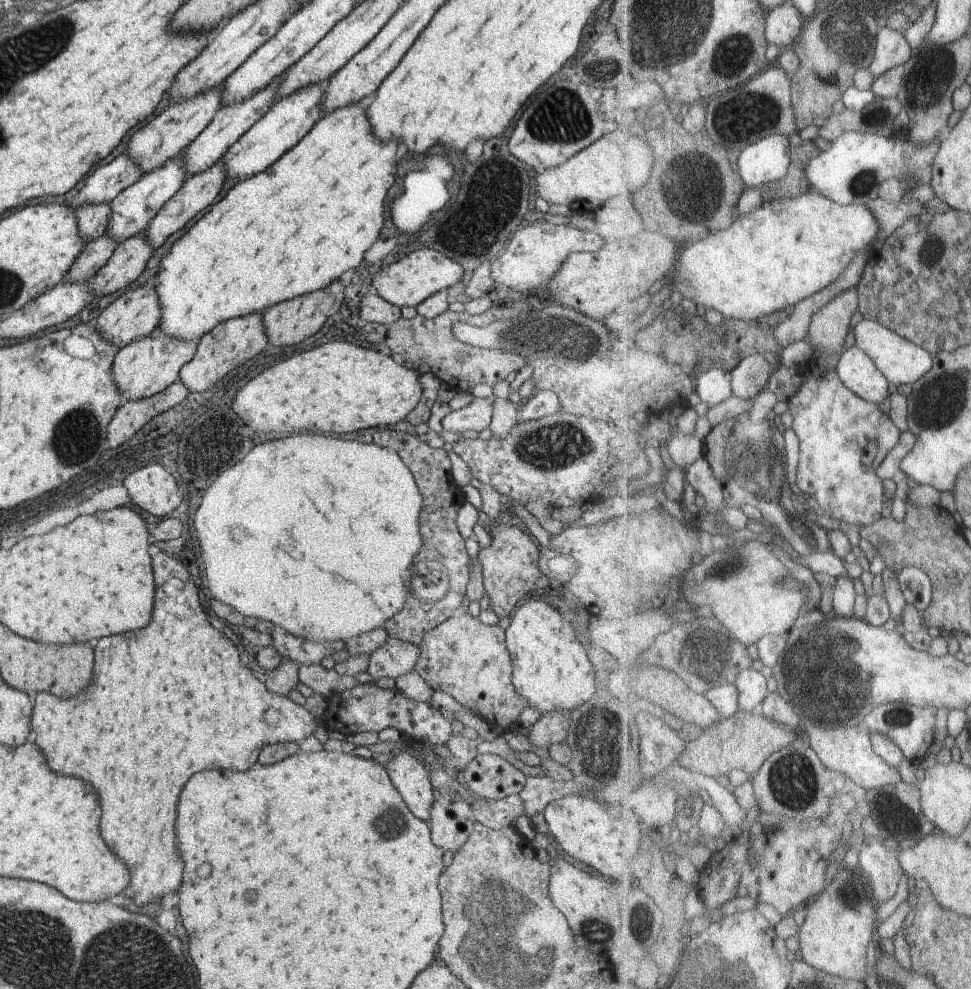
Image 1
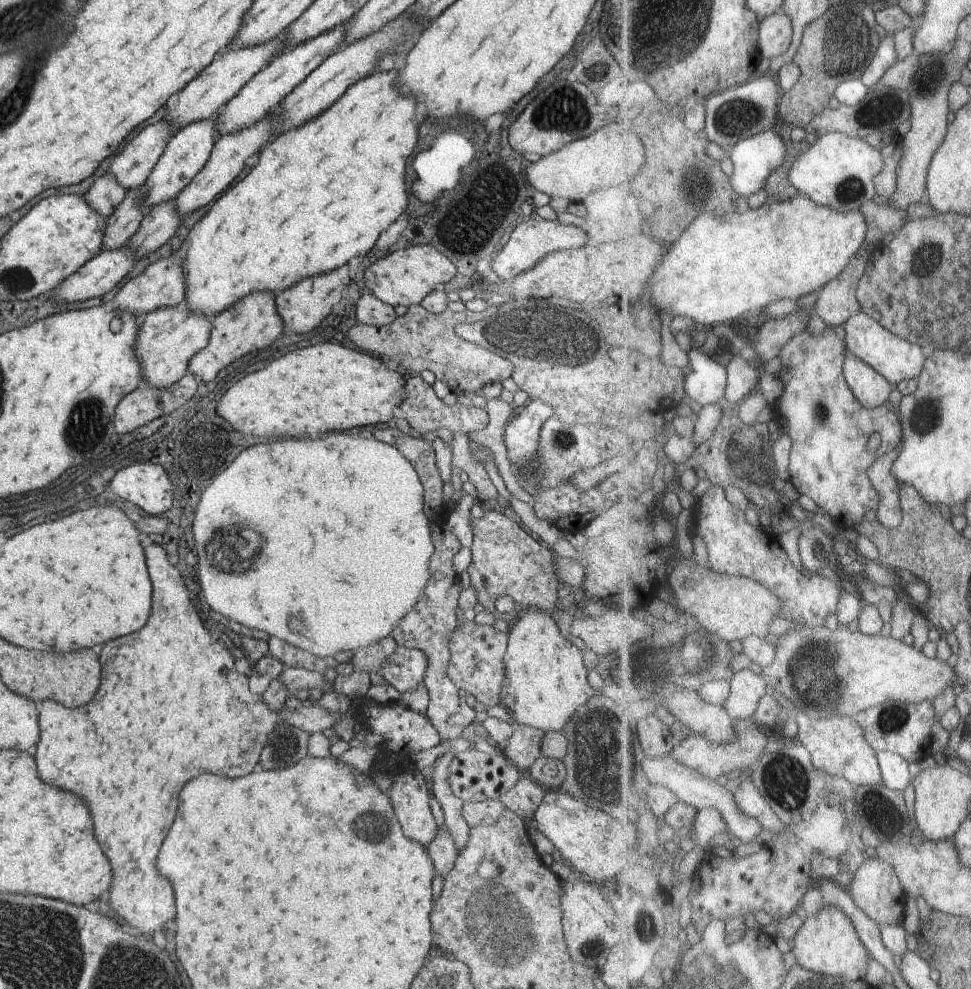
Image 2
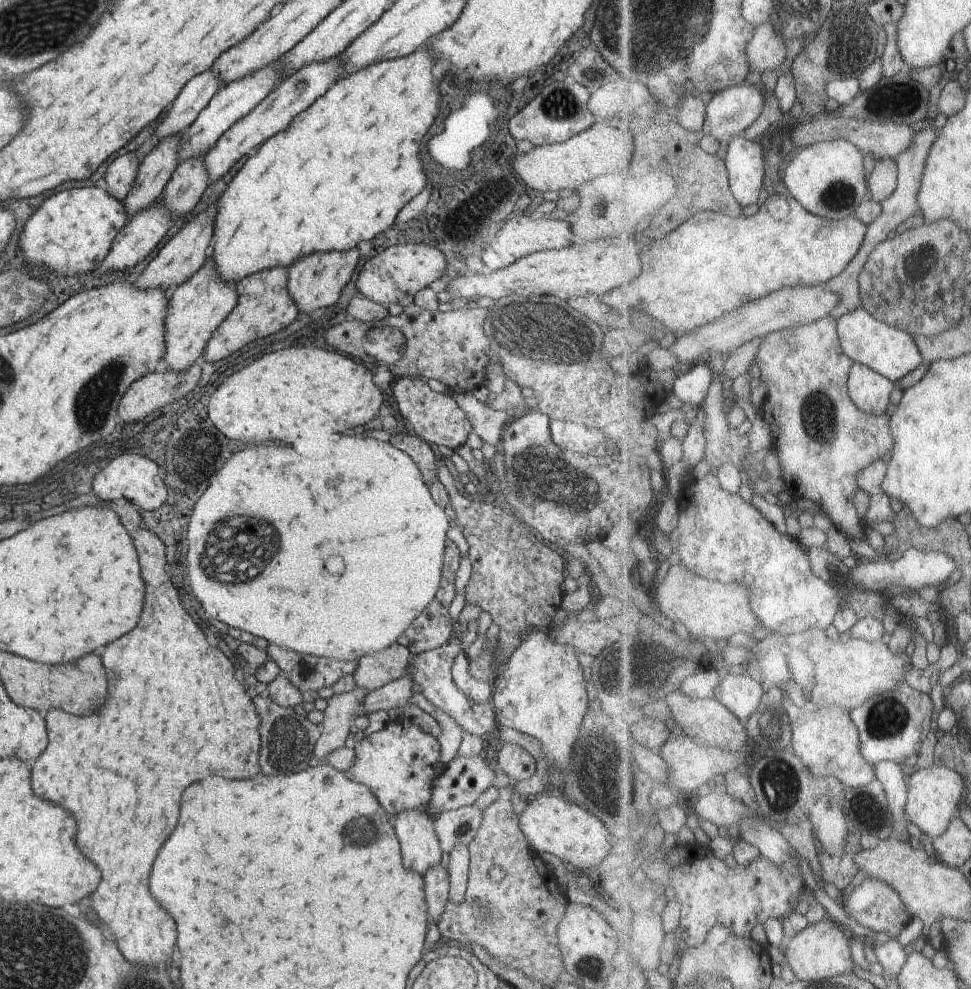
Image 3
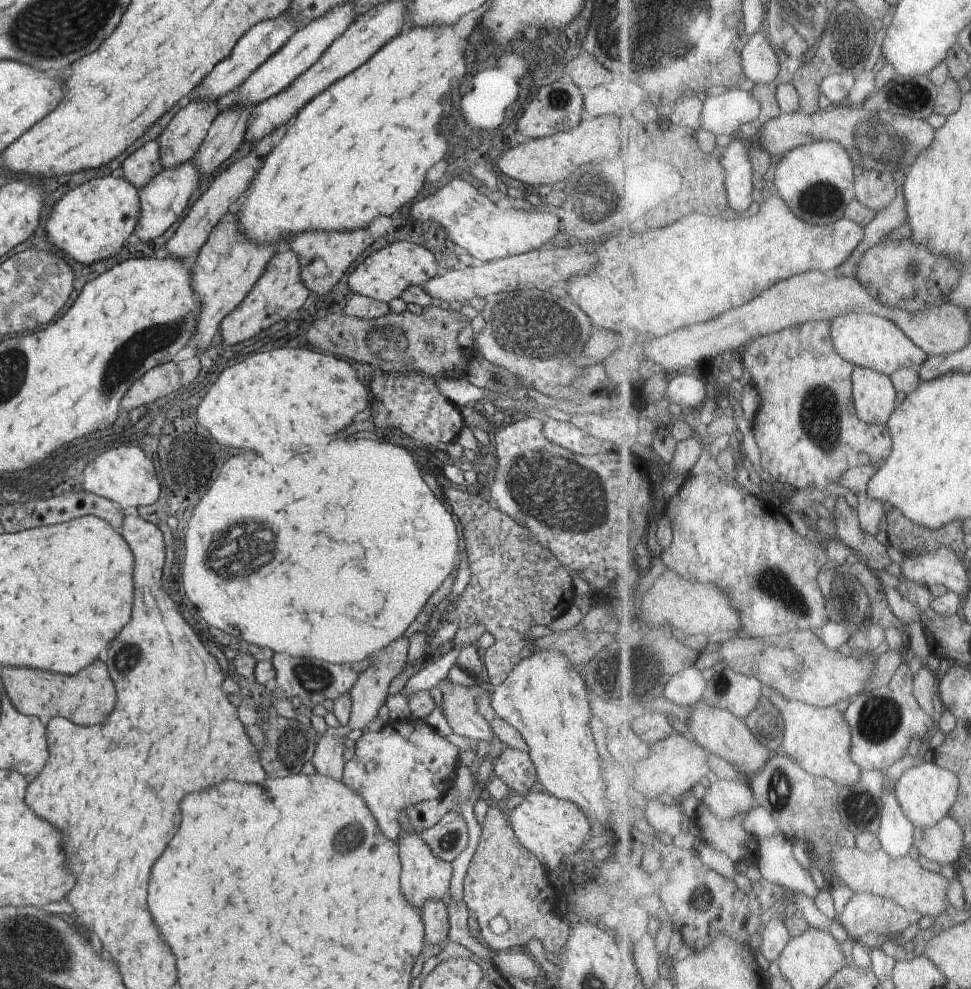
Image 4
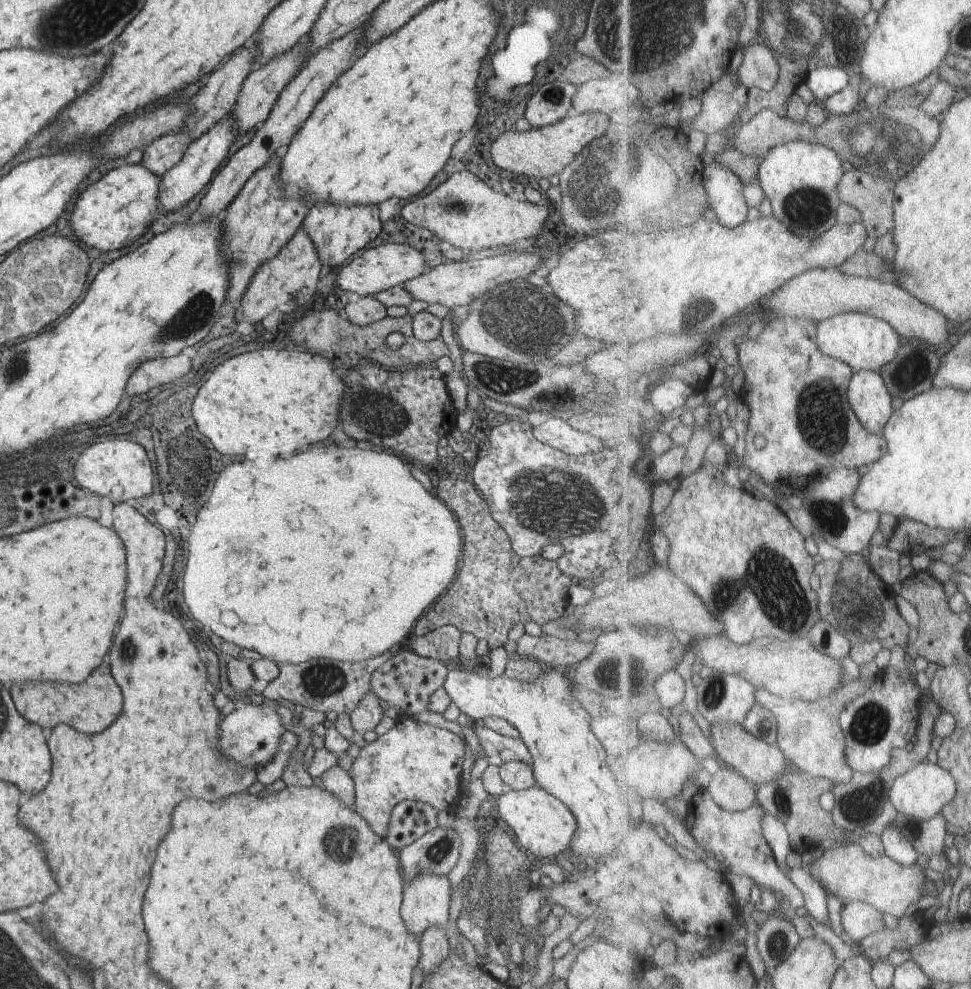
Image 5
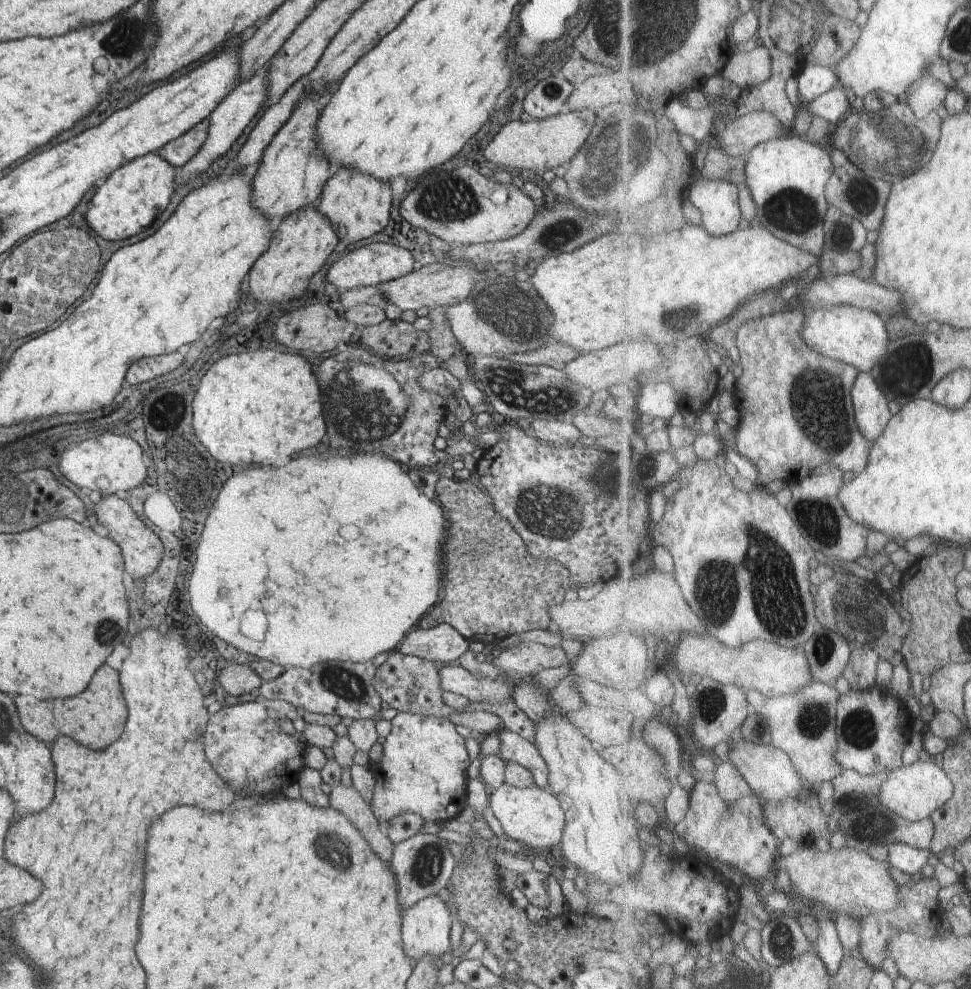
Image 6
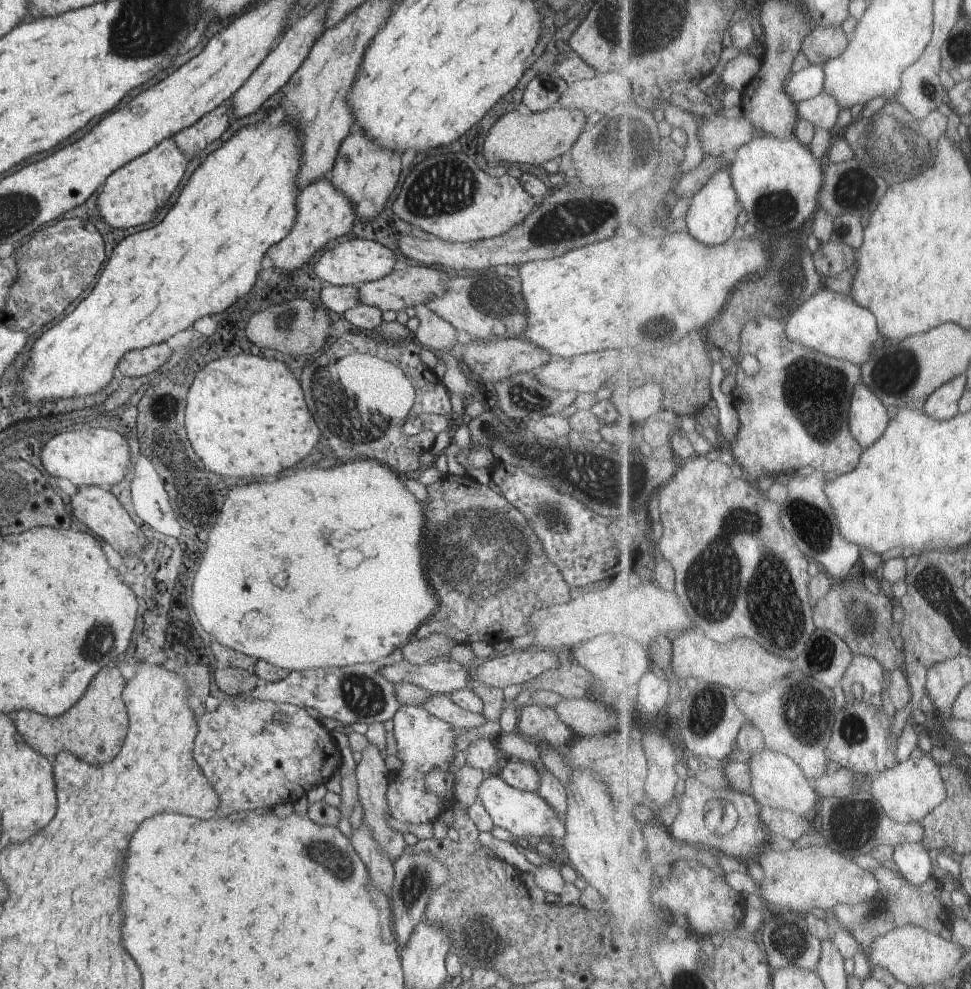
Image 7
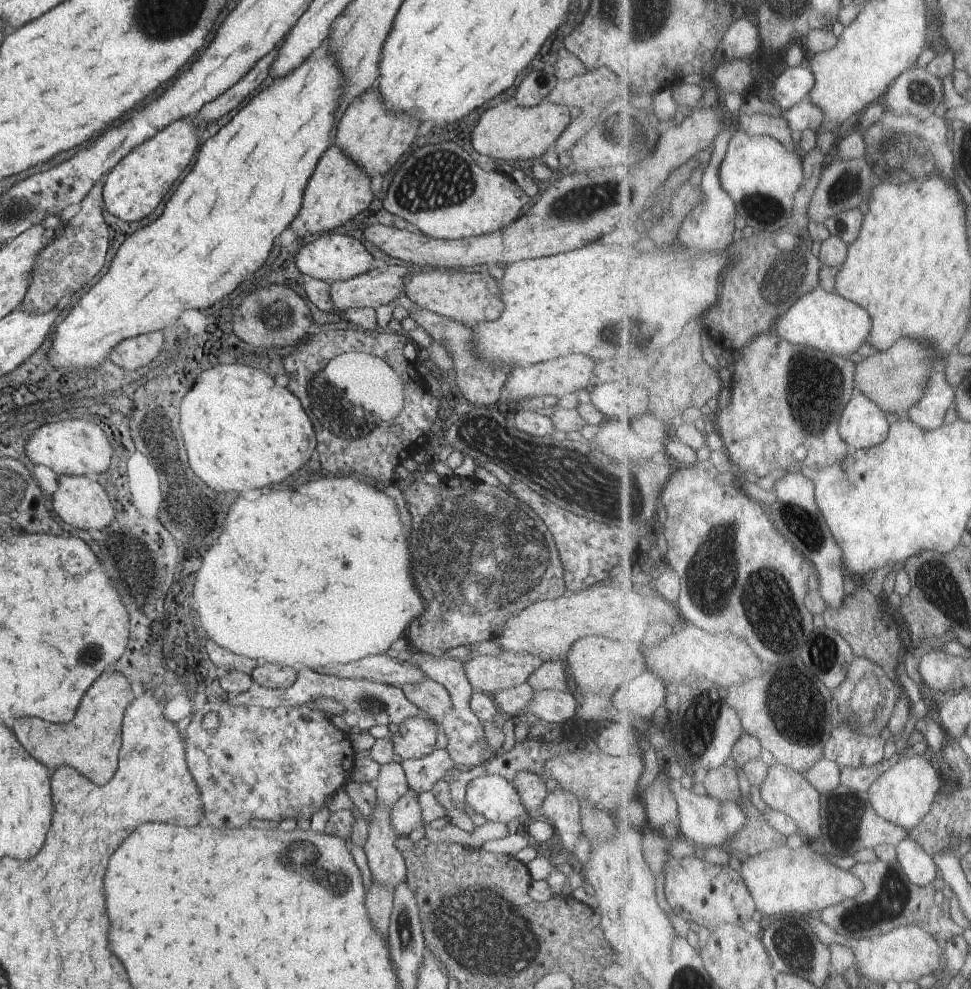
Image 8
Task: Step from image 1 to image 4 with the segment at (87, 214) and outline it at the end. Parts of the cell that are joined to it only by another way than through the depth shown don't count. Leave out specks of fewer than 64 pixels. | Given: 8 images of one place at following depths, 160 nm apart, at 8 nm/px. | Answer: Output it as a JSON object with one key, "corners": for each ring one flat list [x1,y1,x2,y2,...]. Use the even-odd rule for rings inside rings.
{"corners":[[153,140,143,143,133,153,124,158,116,173,139,190,160,171,158,146]]}

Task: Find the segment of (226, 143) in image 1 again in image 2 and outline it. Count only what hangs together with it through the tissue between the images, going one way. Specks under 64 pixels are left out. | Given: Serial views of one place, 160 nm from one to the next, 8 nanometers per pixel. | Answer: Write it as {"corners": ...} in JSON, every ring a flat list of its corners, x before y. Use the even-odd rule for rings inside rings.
{"corners":[[344,24,337,25,331,31,275,56,262,69,259,69,259,72,256,72,235,96,222,104,220,110,213,116,218,138,221,135,234,133,255,124,276,108,281,99,288,95,298,82,303,81,310,72,319,66,320,62,323,62,331,53,342,47]]}

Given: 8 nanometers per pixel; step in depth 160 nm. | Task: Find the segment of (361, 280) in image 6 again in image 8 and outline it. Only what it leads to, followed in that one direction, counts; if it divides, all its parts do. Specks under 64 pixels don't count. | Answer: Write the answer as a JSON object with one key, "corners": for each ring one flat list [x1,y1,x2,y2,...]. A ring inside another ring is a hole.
{"corners":[[324,234,300,248,295,256,295,264,306,279,319,279,331,284,365,274,371,268,371,259,371,254,357,239,345,234]]}

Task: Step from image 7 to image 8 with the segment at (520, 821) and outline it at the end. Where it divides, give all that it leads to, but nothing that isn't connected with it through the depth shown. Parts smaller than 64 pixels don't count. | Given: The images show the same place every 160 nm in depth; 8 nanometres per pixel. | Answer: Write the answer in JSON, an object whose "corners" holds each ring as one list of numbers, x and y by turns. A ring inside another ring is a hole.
{"corners":[[498,775,479,776,465,786,465,805,469,813,479,814,486,821,506,825,520,818,526,823,523,806,512,784]]}

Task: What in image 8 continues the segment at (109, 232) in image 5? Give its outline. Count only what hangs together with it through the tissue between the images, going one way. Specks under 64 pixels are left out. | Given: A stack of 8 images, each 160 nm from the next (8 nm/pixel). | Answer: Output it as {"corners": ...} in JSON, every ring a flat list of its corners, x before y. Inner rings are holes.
{"corners":[[181,119,170,122,164,126,157,134,154,134,149,140,141,143,139,146,133,147,133,150,127,153,117,165,115,165,102,180,102,206,109,214,128,222,137,222,142,218,147,218,149,214,157,208,157,204,163,200,163,196,167,194,167,190,179,180,179,176,183,174,183,170,189,166,189,160,195,154,196,139,200,133,197,127,192,125,191,119]]}

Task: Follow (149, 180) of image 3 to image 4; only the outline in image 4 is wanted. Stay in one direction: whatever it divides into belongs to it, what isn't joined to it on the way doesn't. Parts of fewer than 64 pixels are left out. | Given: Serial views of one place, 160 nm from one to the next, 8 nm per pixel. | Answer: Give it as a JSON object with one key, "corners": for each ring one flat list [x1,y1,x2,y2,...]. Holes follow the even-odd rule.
{"corners":[[191,100,161,129,154,139,158,146,161,170,177,168,194,155,217,116,216,100]]}

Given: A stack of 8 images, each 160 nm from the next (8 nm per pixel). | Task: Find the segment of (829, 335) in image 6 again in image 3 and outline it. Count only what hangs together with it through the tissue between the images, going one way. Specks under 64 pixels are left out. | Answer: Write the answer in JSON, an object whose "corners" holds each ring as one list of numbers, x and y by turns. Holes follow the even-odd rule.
{"corners":[[861,307,838,320,838,331,844,351,857,363,869,365,879,374,899,382,914,373,927,362,916,338,907,331,877,320,867,309]]}

